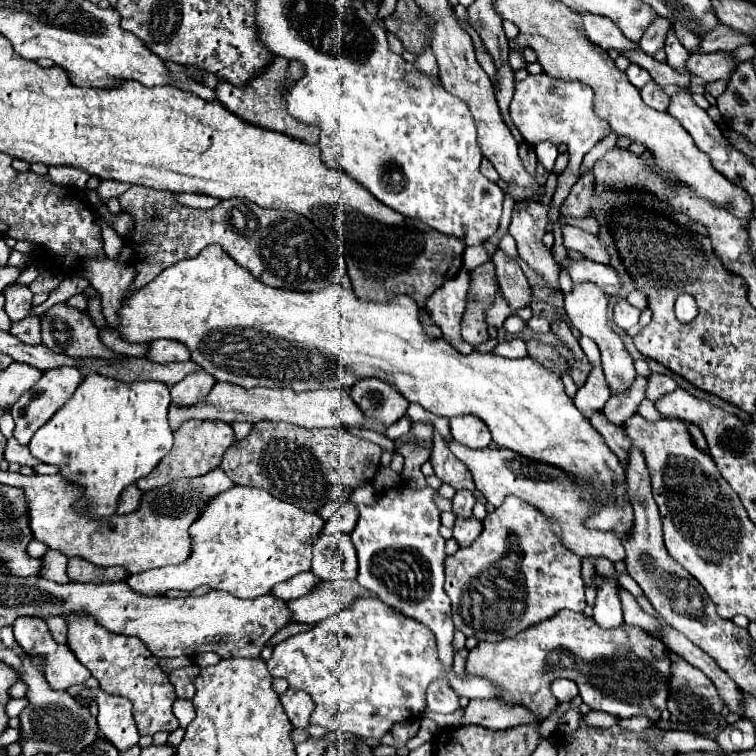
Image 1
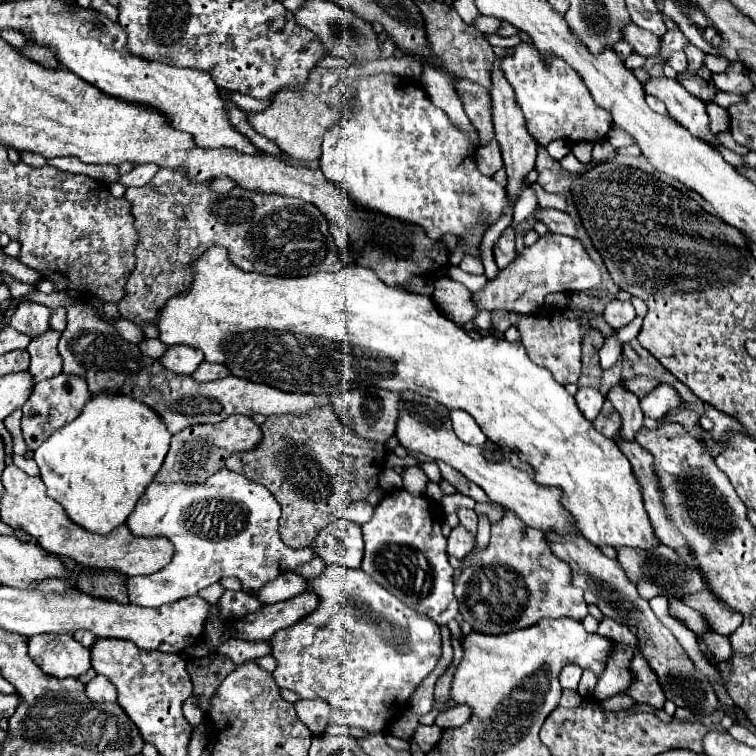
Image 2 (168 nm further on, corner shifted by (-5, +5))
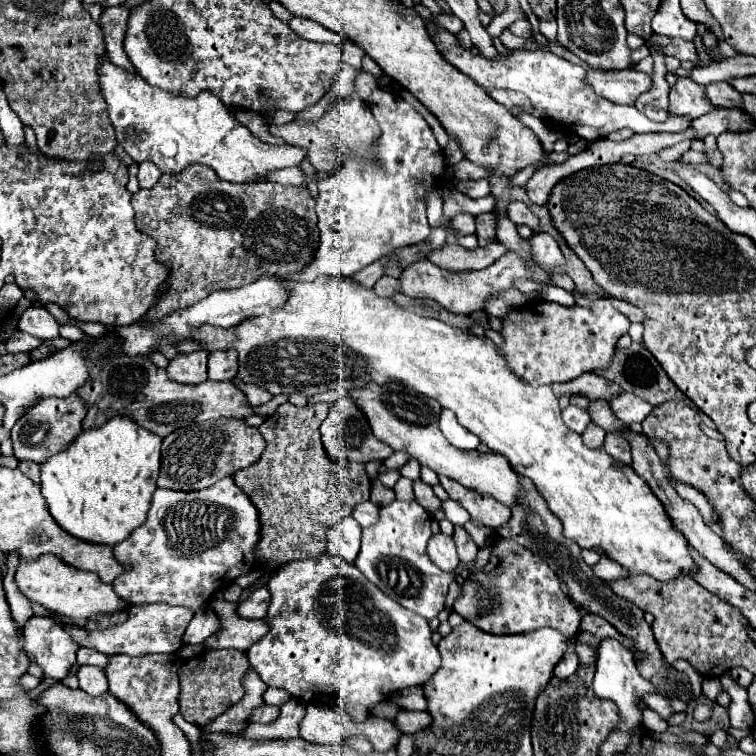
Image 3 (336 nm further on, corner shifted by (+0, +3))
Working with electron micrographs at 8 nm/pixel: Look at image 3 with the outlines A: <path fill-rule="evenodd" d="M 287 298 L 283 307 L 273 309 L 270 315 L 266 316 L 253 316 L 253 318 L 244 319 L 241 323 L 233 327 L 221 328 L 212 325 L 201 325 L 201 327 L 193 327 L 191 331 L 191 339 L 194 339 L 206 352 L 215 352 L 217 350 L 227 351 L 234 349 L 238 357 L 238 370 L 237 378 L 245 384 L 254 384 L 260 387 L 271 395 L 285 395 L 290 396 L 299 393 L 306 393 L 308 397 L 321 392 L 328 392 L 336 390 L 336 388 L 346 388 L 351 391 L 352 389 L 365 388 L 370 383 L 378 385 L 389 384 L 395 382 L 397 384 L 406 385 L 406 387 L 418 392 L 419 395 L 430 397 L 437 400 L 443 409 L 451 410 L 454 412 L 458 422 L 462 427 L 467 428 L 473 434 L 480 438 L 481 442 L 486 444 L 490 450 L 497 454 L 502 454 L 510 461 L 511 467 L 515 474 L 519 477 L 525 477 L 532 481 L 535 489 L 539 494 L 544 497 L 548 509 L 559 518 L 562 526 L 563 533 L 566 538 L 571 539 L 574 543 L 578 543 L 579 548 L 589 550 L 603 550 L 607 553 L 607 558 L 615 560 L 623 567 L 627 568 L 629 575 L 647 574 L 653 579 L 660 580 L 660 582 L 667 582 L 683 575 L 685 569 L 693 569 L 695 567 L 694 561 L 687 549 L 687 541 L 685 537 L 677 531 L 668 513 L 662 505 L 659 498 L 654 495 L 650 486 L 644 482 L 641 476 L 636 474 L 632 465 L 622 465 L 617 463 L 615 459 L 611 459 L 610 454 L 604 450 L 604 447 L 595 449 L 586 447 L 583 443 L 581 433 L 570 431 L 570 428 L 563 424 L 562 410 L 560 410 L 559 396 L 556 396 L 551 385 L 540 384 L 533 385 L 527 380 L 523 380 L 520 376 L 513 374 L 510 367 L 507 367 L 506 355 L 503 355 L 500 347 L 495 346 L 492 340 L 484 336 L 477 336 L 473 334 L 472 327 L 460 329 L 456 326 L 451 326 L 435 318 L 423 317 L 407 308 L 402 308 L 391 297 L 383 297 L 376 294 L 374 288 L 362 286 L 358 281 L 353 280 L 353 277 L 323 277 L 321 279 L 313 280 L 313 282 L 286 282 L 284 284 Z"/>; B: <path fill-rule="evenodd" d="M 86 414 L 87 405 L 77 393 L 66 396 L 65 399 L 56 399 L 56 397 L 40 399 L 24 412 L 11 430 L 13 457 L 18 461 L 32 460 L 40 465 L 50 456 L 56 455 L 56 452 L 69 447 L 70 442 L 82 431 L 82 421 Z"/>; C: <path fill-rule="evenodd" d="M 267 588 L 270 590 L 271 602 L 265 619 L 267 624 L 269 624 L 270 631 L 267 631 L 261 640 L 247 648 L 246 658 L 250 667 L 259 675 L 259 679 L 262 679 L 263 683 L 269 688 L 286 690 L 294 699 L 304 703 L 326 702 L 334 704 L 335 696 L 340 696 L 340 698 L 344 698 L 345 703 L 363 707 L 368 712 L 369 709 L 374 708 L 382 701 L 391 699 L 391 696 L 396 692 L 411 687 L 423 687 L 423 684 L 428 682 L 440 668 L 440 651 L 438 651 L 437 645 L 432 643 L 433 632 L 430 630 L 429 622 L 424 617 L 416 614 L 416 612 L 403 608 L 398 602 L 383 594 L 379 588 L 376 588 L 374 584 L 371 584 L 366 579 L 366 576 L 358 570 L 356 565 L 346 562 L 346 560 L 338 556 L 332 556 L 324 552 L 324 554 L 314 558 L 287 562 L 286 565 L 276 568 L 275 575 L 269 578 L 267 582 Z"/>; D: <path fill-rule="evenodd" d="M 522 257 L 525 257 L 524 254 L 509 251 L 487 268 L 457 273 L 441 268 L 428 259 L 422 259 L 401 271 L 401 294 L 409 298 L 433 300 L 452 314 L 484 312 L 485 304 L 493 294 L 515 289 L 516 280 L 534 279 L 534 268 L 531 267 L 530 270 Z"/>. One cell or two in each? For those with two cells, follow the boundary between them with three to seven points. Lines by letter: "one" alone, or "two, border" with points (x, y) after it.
A: one
B: one
C: one
D: one

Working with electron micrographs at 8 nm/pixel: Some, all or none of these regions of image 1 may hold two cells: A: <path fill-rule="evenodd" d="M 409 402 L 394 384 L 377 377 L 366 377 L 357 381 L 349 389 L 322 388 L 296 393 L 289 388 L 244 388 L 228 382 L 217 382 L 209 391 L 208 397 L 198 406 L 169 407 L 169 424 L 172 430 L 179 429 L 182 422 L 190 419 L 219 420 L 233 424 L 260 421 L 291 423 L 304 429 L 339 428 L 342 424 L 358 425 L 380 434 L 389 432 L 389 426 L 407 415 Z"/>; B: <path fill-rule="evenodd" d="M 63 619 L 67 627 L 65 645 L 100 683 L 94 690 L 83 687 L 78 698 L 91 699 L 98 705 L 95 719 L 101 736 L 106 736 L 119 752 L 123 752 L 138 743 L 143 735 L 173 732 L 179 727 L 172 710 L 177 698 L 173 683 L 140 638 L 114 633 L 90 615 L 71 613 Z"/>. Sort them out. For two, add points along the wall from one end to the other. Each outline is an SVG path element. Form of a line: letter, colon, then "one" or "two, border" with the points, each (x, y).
A: two, border (348, 389), (354, 402), (366, 414), (380, 419), (388, 426)
B: two, border (99, 688), (108, 694), (124, 696), (129, 700), (132, 706), (131, 715), (140, 736)

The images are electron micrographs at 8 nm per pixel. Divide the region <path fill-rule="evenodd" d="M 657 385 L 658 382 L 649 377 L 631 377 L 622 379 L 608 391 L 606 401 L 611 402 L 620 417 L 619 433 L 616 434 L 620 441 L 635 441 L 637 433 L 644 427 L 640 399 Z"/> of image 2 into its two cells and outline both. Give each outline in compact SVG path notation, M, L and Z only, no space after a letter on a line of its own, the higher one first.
M631 377L629 379L622 379L621 381L624 384L624 389L629 390L629 392L635 394L635 397L640 399L658 385L655 379L649 377Z
M619 381L615 384L615 387L608 391L606 401L611 402L620 417L620 428L616 437L620 441L635 441L637 433L644 427L644 415L640 410L640 398L624 389L624 384Z

